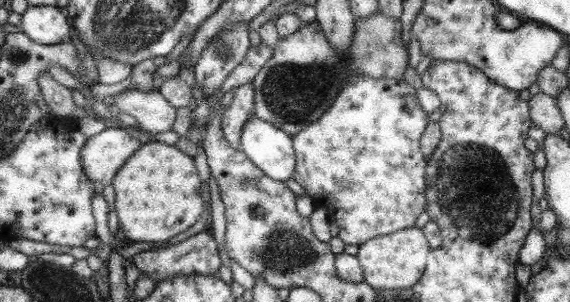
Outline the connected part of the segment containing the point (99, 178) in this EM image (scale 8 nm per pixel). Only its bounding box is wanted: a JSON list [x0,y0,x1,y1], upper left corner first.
[80,127,141,185]

